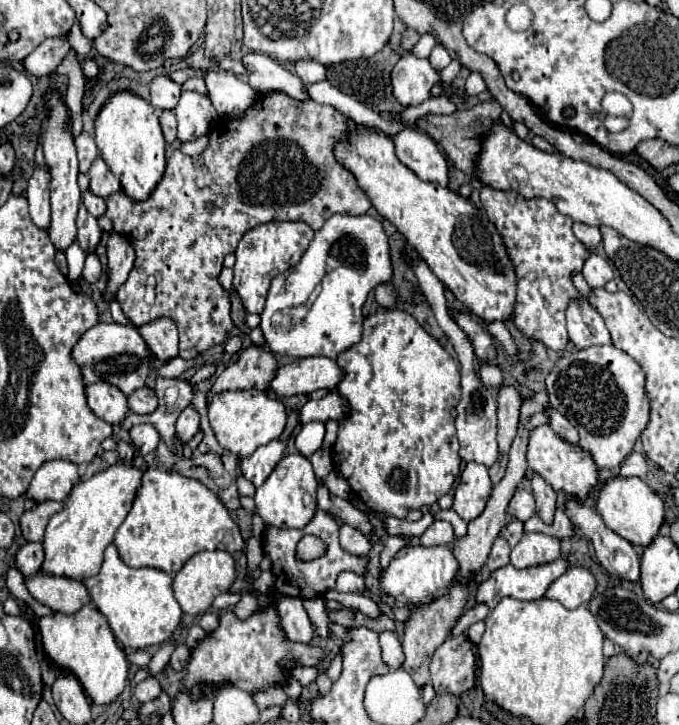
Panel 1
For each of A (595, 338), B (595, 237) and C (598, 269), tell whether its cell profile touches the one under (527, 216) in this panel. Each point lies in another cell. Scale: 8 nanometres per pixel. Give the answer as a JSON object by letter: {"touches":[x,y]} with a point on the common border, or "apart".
{"A":{"touches":[565,315]},"B":{"touches":[579,239]},"C":{"touches":[584,261]}}

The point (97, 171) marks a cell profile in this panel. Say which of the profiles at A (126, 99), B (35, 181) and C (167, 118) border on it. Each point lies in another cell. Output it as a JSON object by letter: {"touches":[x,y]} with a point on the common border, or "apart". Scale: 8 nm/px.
{"A":{"touches":[111,170]},"B":"apart","C":"apart"}

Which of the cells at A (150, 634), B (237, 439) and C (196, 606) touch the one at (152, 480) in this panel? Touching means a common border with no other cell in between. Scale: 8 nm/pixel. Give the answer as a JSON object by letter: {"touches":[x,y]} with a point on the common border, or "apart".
{"A":{"touches":[139,567]},"B":"apart","C":{"touches":[196,553]}}

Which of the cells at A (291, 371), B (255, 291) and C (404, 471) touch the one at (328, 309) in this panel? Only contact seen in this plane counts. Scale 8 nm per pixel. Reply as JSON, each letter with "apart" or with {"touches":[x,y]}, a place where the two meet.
{"A":{"touches":[313,355]},"B":{"touches":[284,271]},"C":{"touches":[354,343]}}

